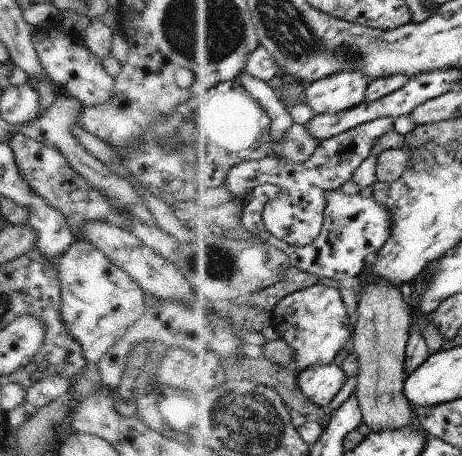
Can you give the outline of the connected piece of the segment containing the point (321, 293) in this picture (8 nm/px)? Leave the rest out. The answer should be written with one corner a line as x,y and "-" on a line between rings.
322,283
297,291
285,297
272,312
284,321
279,325
281,338
295,350
292,366
299,373
313,365
334,363
340,351
352,339
352,325
348,305
342,299
340,289
328,287

